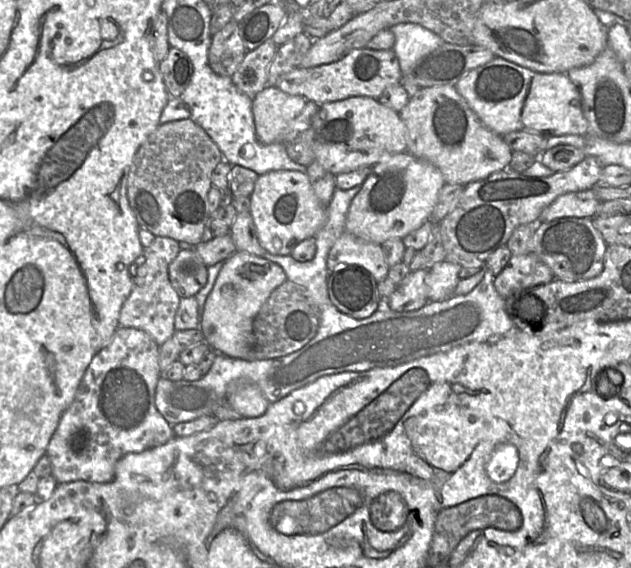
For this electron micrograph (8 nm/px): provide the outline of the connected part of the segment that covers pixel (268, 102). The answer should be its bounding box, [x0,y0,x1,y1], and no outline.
[252,86,306,144]

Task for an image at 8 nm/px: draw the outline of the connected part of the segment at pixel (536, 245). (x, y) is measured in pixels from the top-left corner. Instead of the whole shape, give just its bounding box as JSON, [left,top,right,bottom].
[533,217,606,282]

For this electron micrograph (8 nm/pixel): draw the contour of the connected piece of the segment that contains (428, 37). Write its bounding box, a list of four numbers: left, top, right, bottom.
[390,23,444,97]

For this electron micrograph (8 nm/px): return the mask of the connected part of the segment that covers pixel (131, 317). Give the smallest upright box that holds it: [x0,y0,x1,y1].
[119,236,181,346]

